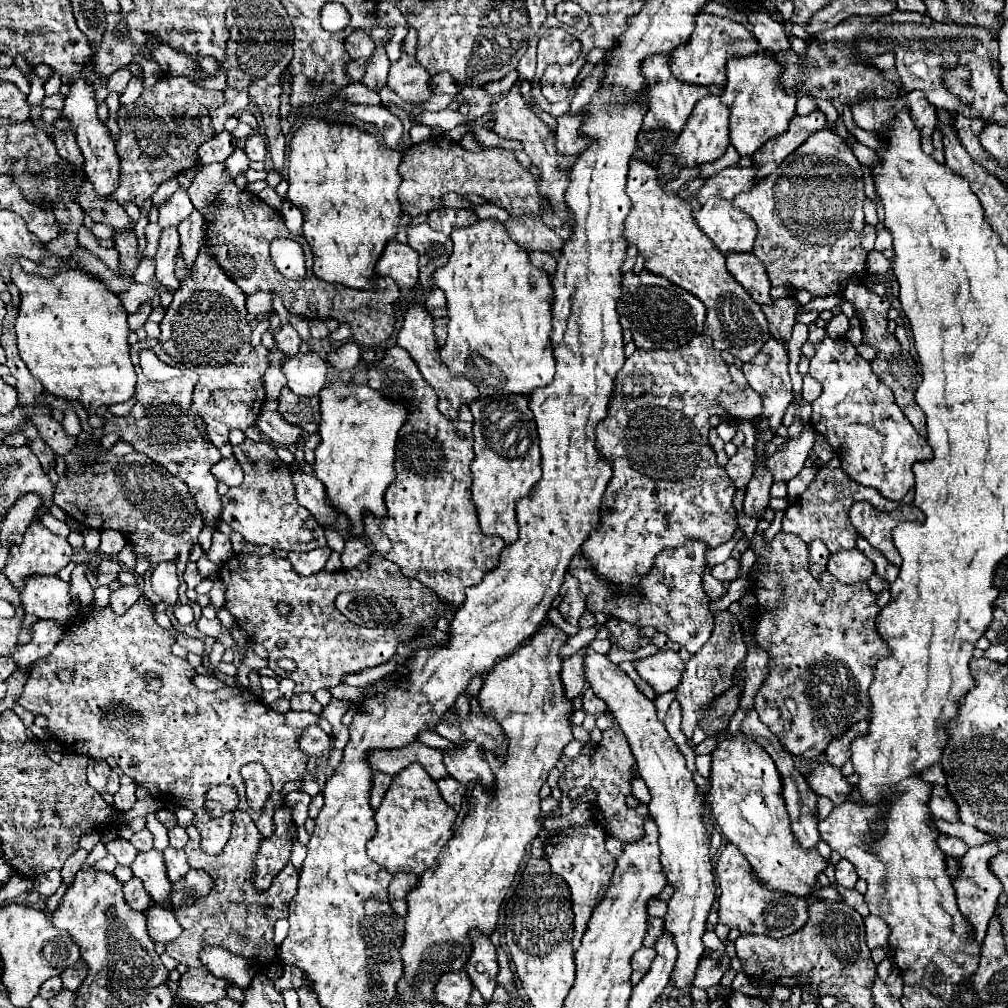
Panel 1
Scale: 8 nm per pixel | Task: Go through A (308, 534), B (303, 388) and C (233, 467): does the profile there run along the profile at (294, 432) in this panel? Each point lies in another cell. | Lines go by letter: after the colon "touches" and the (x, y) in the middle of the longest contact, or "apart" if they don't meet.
A: touches (271, 441)
B: apart
C: apart

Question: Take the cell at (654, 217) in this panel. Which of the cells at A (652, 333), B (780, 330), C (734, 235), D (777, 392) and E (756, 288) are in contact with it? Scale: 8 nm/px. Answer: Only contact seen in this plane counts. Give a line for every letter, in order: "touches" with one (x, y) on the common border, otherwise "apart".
A: touches (686, 290)
B: touches (766, 320)
C: touches (707, 236)
D: touches (757, 352)
E: touches (740, 283)

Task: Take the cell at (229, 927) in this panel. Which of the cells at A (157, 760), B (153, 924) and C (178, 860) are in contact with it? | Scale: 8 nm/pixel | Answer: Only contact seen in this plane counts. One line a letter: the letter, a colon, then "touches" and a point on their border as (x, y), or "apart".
A: touches (223, 846)
B: touches (180, 926)
C: touches (186, 858)

